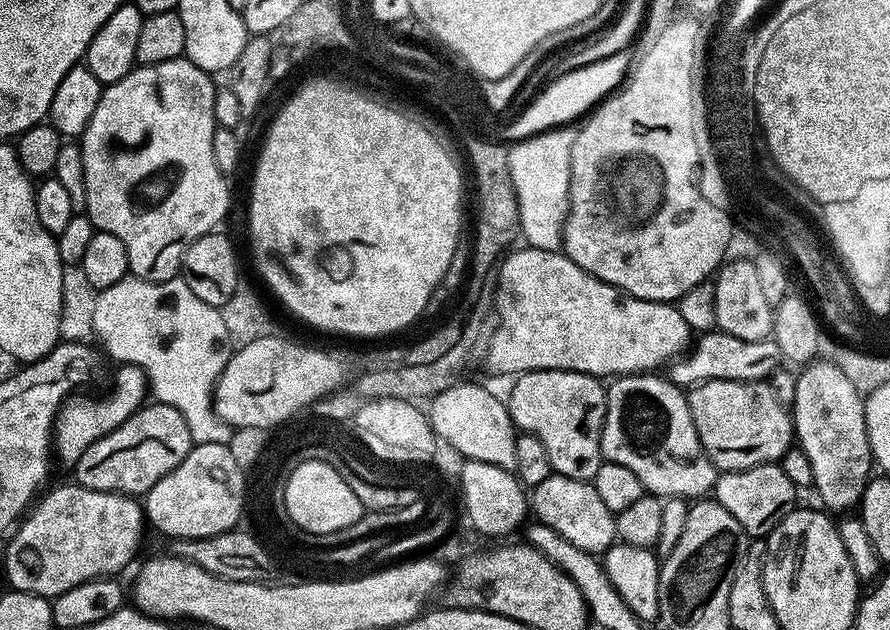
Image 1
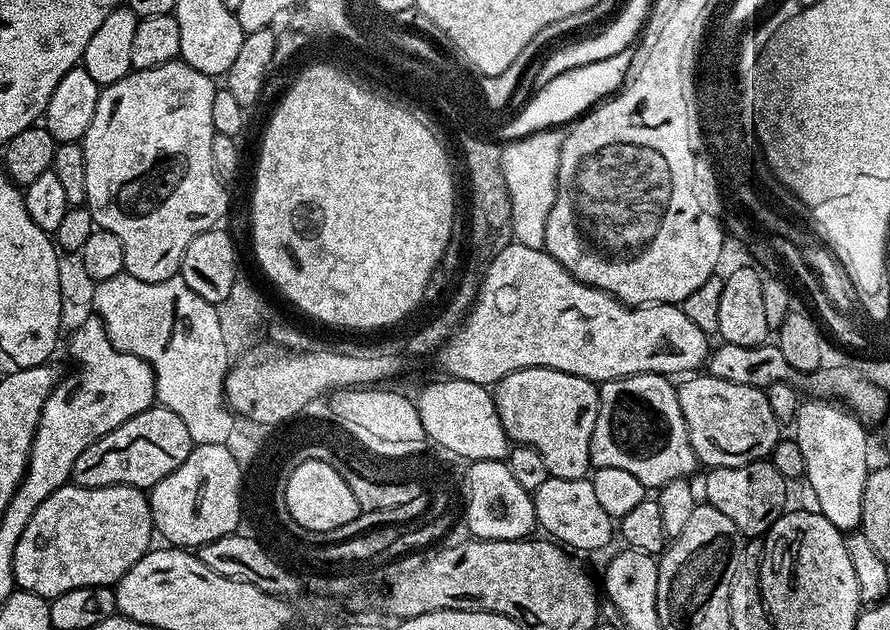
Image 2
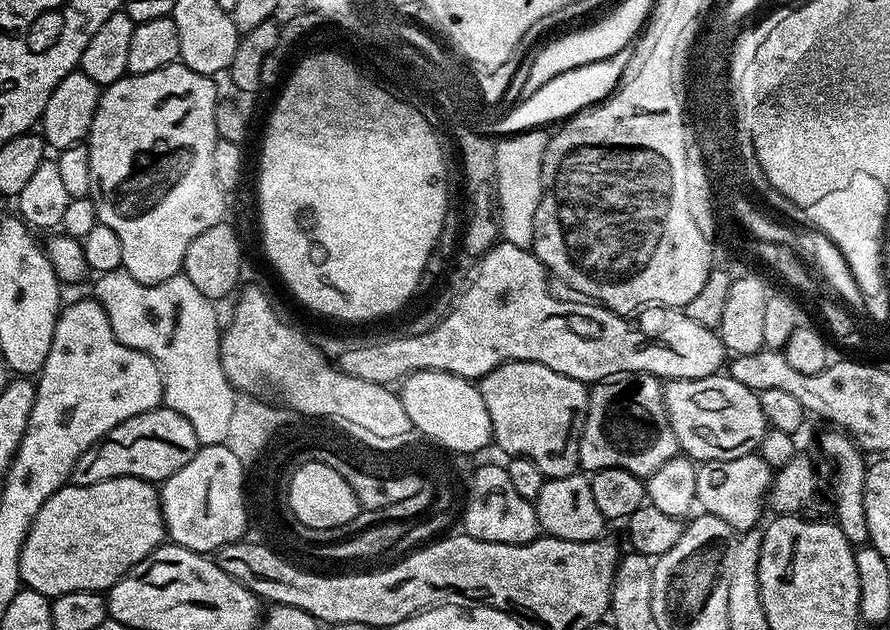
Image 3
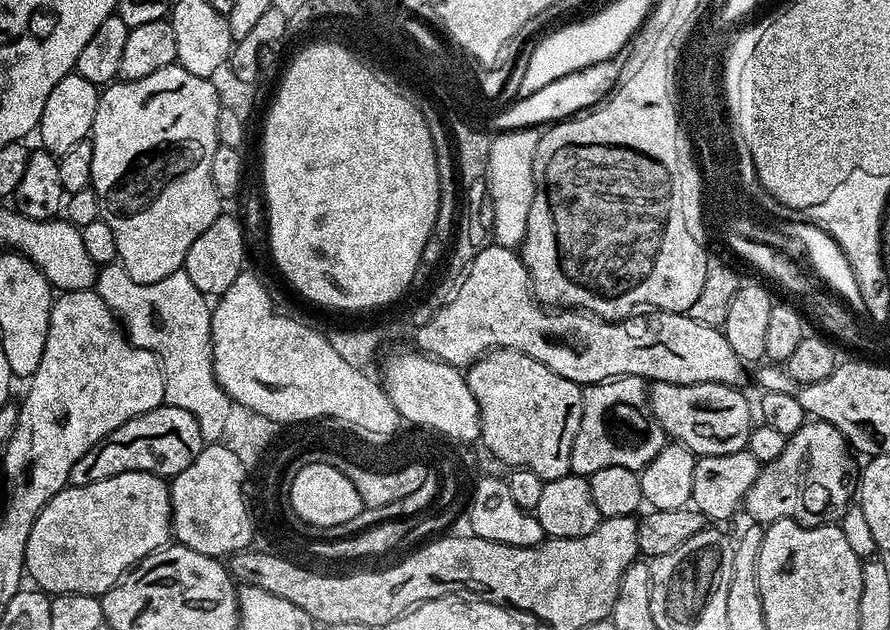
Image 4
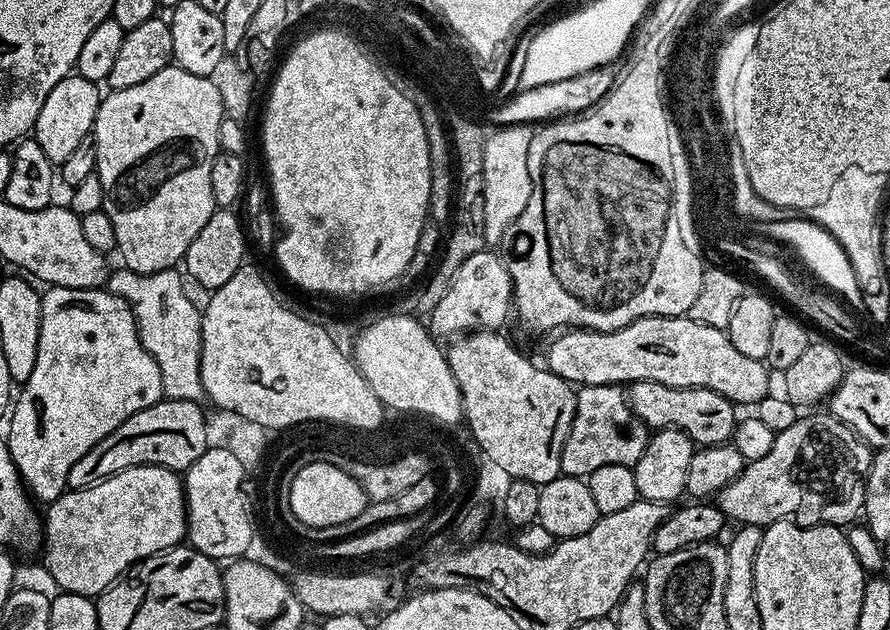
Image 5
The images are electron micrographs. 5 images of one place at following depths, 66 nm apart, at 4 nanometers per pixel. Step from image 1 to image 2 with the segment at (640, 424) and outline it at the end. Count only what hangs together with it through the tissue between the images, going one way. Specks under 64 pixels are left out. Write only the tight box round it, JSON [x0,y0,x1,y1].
[590,372,698,490]

